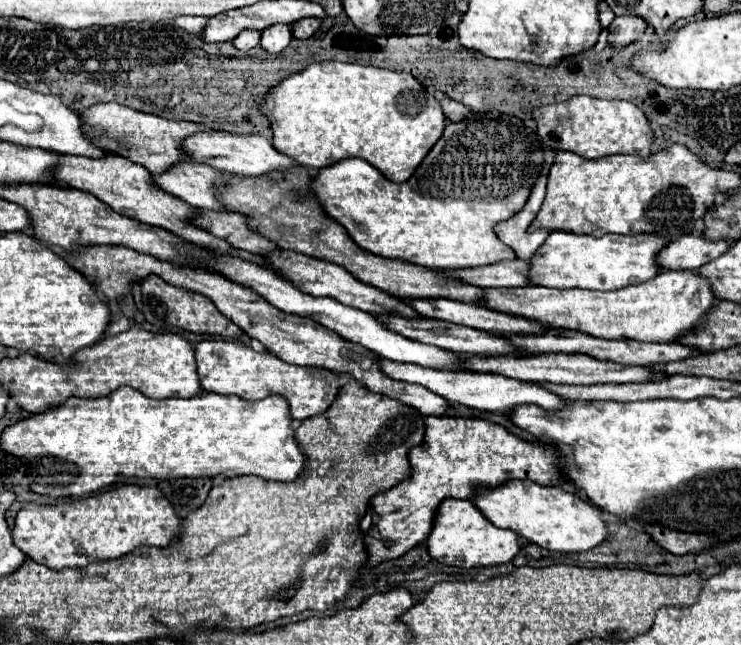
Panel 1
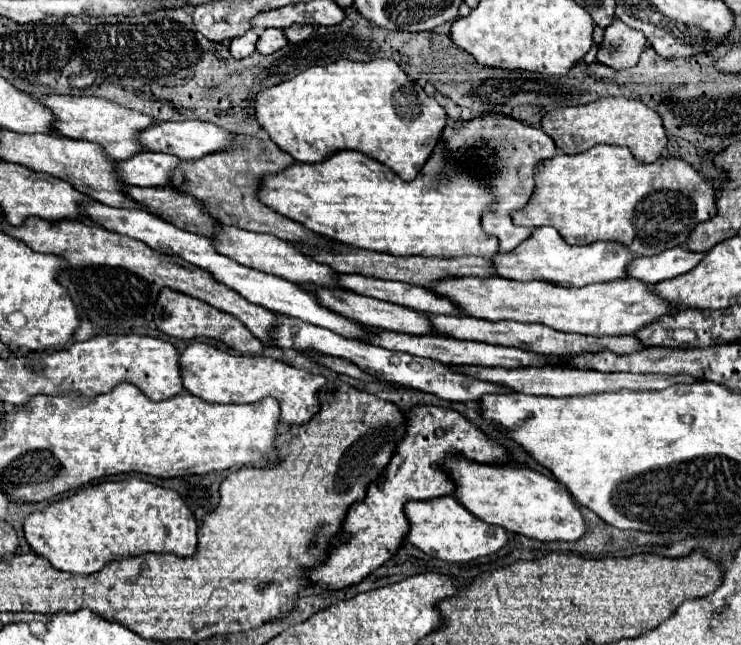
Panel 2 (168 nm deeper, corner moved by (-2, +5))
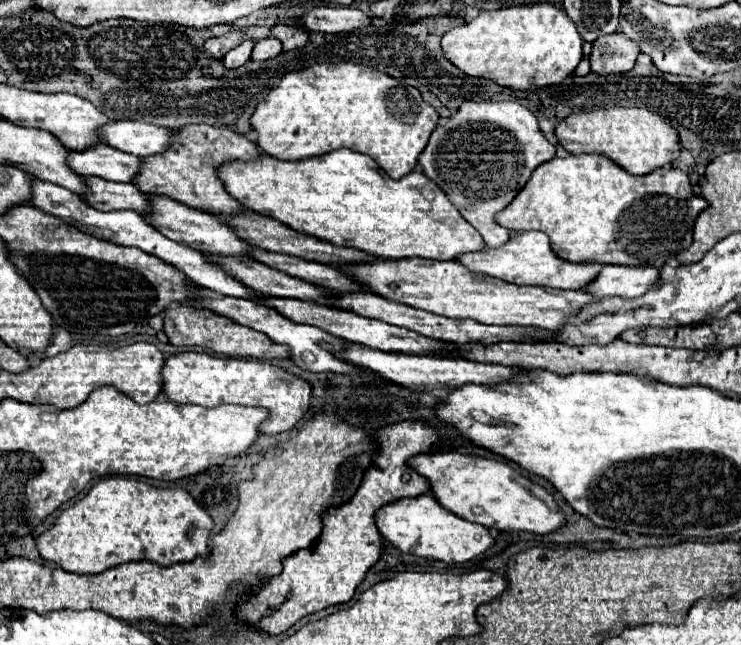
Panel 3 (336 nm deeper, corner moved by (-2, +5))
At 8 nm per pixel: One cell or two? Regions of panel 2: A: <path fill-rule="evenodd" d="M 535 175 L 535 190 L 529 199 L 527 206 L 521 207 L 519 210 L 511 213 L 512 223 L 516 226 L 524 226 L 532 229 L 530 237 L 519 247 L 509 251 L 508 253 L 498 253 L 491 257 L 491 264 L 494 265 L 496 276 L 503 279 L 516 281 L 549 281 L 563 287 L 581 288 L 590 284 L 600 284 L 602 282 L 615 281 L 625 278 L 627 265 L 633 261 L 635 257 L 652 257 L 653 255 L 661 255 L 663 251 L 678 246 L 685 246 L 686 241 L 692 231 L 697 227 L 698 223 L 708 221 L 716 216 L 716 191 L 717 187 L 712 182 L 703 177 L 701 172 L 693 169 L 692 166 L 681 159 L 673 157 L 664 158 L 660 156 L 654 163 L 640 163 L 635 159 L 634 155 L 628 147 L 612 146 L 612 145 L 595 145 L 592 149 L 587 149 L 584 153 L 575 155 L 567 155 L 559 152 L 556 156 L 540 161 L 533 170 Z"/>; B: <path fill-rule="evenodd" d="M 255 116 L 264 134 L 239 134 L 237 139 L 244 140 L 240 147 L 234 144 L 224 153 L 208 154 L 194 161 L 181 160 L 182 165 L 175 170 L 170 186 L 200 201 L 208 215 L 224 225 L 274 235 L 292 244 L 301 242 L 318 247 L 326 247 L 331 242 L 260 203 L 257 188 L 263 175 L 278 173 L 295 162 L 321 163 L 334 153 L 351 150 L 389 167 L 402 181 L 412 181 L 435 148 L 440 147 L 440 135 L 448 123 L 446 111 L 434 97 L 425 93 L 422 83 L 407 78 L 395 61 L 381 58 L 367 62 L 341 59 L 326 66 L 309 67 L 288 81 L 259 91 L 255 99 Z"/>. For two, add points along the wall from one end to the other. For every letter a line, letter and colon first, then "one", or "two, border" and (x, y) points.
A: two, border (532, 229), (551, 226), (567, 242), (575, 245), (596, 240), (623, 244), (634, 257)
B: two, border (263, 134), (289, 154), (294, 162)

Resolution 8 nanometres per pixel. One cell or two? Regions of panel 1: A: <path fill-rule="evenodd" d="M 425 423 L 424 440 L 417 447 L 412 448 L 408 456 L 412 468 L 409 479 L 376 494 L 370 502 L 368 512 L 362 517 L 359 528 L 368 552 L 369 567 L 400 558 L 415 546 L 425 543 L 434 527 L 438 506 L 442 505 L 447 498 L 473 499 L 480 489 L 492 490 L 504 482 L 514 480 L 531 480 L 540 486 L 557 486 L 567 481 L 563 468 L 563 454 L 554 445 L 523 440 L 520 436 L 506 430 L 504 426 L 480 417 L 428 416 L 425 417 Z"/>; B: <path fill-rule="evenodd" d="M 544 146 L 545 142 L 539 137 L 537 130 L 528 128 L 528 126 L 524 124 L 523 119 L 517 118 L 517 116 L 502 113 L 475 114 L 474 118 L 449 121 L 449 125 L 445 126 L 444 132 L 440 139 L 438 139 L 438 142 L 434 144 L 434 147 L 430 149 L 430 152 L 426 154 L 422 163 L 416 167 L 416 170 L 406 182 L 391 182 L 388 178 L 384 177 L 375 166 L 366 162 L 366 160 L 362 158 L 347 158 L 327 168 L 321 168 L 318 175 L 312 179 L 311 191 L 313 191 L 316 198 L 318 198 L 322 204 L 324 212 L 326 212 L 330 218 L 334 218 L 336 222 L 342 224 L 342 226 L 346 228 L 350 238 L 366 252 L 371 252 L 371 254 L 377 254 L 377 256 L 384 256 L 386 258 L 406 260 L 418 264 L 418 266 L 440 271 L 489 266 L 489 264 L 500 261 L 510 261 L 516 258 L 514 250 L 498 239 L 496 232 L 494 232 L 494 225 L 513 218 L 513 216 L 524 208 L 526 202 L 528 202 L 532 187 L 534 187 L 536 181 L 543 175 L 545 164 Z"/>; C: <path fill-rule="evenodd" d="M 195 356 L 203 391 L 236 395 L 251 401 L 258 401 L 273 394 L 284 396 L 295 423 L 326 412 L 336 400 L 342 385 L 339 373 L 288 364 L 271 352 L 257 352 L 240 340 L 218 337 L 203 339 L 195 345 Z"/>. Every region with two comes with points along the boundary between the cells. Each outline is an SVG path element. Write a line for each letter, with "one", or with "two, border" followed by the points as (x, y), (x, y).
A: one
B: one
C: one

